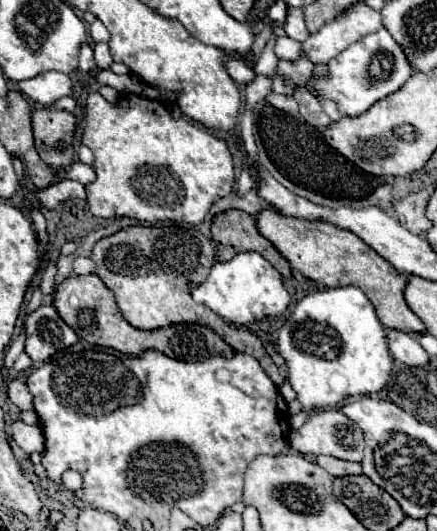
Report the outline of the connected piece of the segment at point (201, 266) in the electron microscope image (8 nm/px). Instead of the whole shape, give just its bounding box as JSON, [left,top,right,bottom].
[91,226,283,386]

